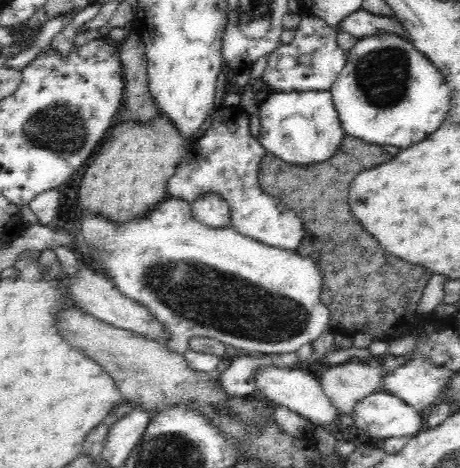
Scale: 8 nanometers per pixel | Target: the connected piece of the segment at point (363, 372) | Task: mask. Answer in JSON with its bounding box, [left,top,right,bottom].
[319,362,382,417]

